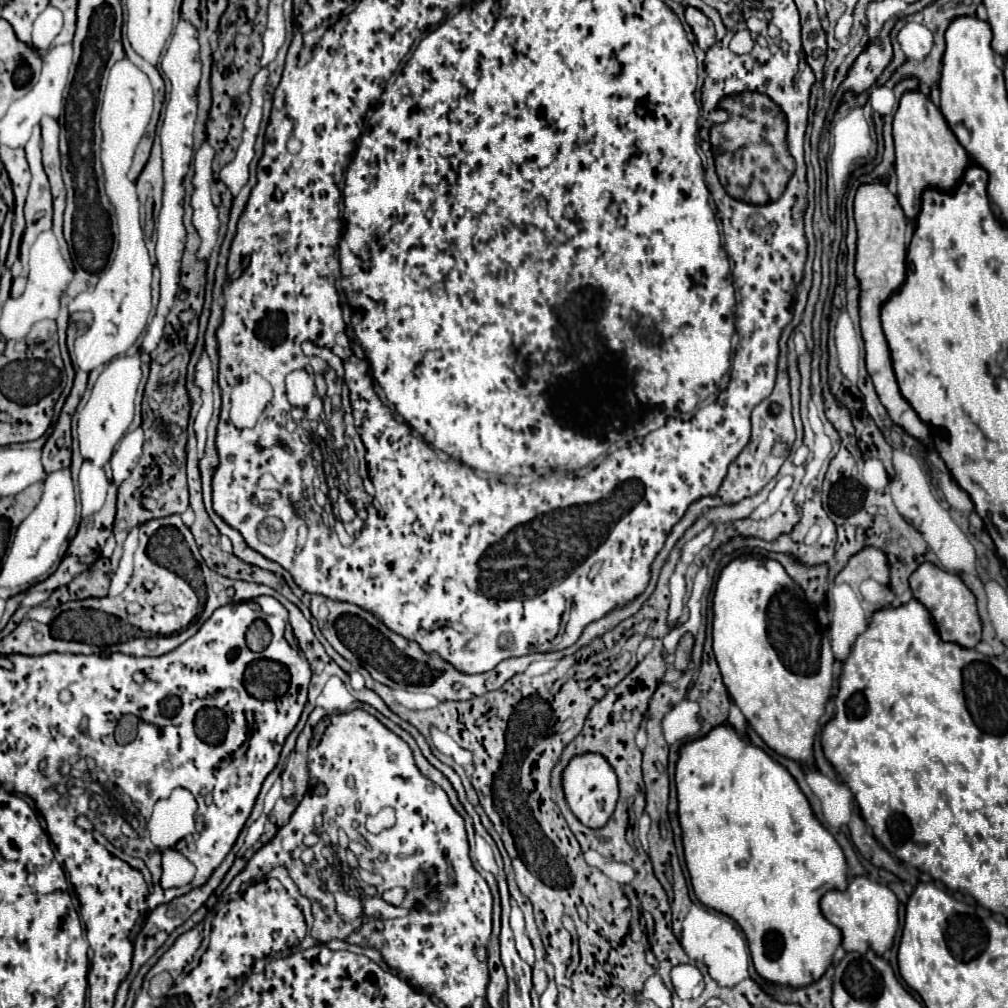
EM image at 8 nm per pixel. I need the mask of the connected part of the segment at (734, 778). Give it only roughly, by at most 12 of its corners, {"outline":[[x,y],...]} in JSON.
{"outline":[[723,723],[679,749],[697,899],[767,981],[841,943],[839,843],[791,773]]}

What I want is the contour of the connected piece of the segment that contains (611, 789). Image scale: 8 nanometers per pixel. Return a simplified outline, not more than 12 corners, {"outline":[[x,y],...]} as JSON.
{"outline":[[599,753],[563,771],[565,799],[591,829],[609,821],[617,775]]}

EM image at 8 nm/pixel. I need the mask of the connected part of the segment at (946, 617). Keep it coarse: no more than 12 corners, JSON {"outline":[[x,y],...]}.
{"outline":[[921,563],[913,597],[943,641],[975,647],[981,621],[959,575]]}

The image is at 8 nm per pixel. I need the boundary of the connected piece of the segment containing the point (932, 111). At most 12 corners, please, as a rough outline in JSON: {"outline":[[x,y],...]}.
{"outline":[[923,91],[893,117],[897,197],[909,221],[921,189],[953,189],[965,147]]}

